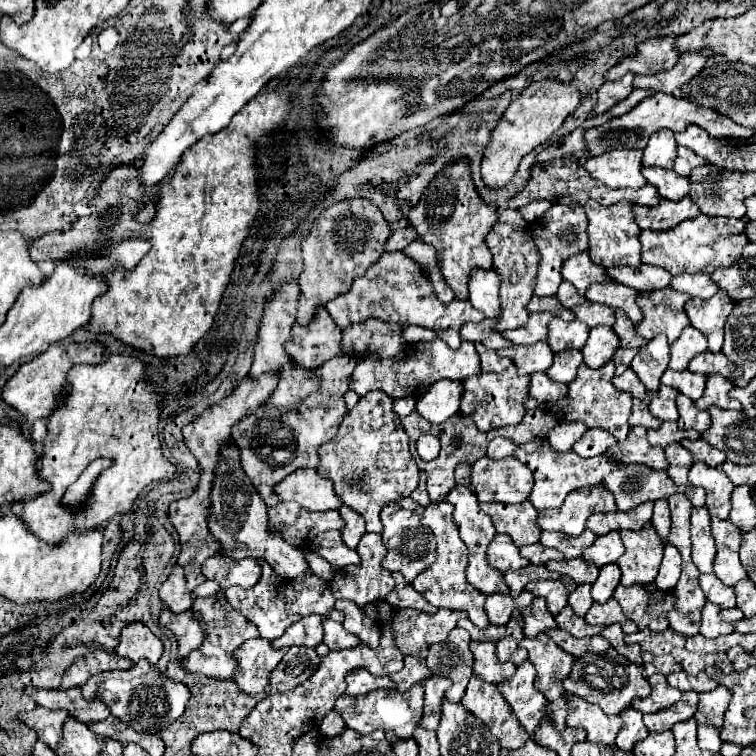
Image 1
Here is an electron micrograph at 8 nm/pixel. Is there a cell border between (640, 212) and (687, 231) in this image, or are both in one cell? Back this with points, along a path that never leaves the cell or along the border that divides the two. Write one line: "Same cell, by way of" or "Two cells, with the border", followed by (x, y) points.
Two cells, with the border (642, 230), (651, 230), (656, 232), (668, 231), (669, 229), (674, 229), (677, 225), (680, 225), (683, 221), (694, 219), (696, 216), (702, 214)

